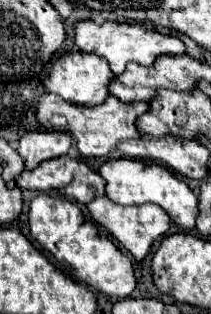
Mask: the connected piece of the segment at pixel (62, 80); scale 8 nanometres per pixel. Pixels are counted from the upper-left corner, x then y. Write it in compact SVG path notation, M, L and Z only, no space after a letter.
M77 51L77 53L67 53L59 61L55 61L45 81L45 87L47 91L53 91L65 101L75 105L101 105L111 95L107 91L107 85L113 81L113 77L115 75L111 73L111 67L107 67L107 61L103 61L103 57Z

